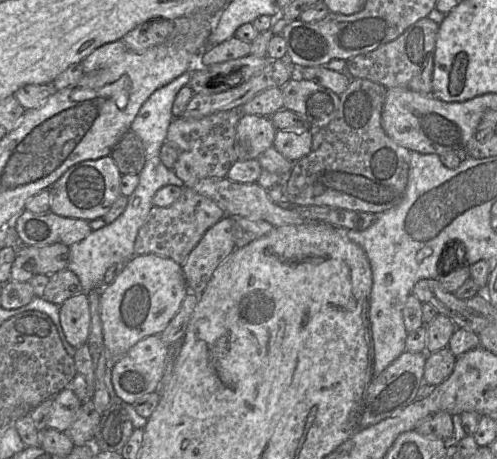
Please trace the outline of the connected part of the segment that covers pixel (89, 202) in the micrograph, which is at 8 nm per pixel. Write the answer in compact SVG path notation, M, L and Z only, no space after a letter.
M112 156L97 160L87 160L71 166L49 188L51 196L50 212L63 217L92 221L102 218L120 197L120 173Z

